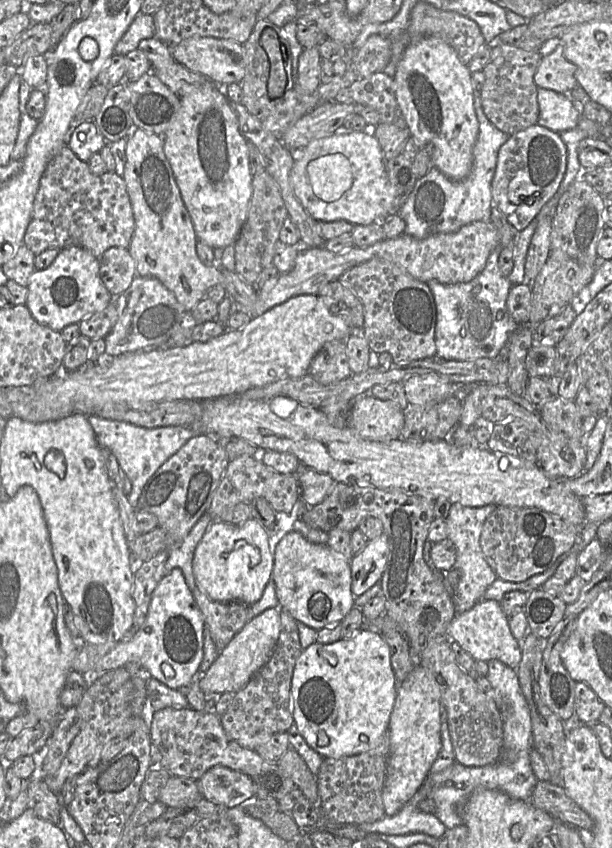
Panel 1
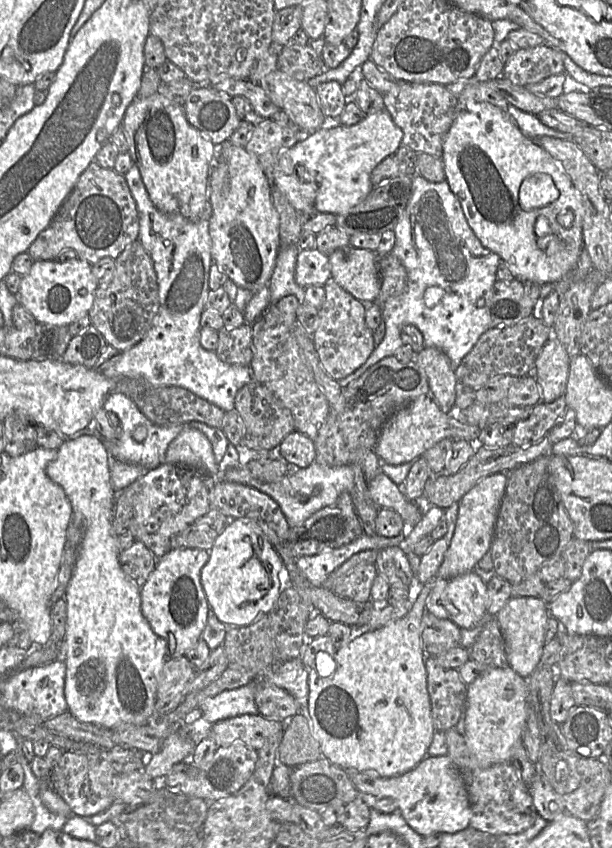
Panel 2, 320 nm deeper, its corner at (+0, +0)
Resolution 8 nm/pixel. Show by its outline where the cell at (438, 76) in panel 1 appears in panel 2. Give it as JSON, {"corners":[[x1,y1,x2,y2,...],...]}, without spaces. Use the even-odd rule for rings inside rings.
{"corners":[[479,102,475,105,463,108,456,116,443,139,441,160,444,166,445,181,448,182,451,191,460,202,467,222,474,234,485,248,498,254,502,261,506,262,516,278,521,281,534,281,542,285,561,280,575,267,584,243,583,217,585,210,581,195,575,189,570,178,559,164,555,162,535,140,525,136,506,111,487,102],[565,212,571,212,573,214,573,221,569,227,564,227,558,222,559,215]]}

